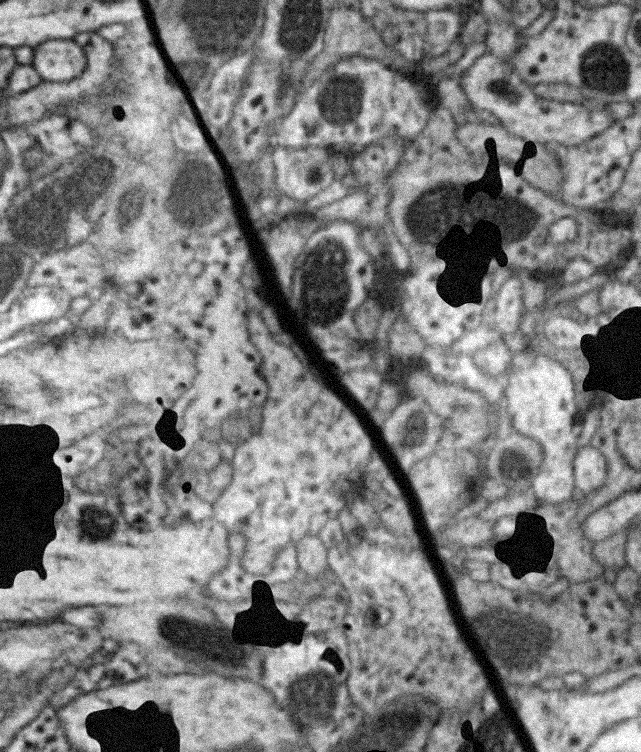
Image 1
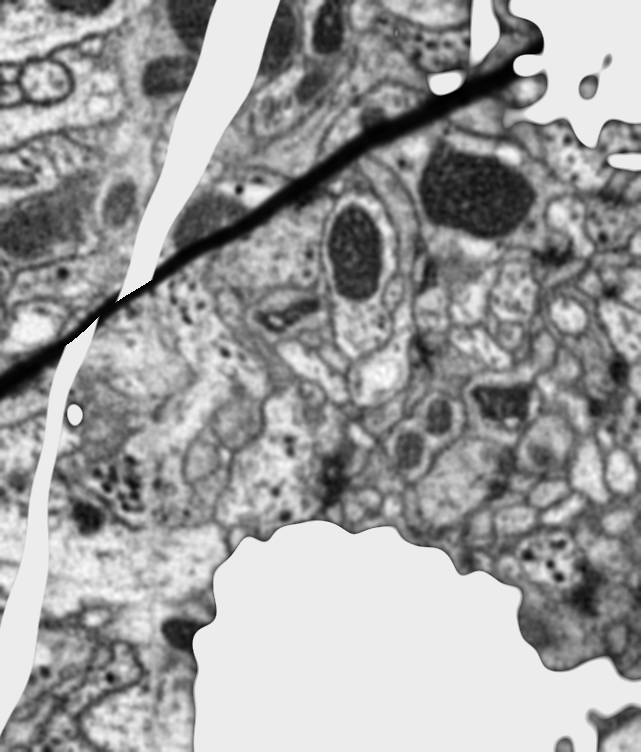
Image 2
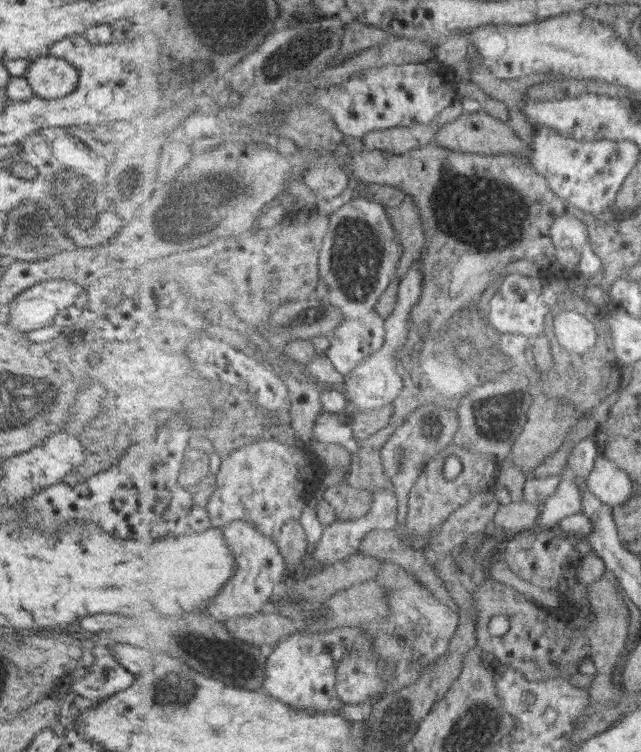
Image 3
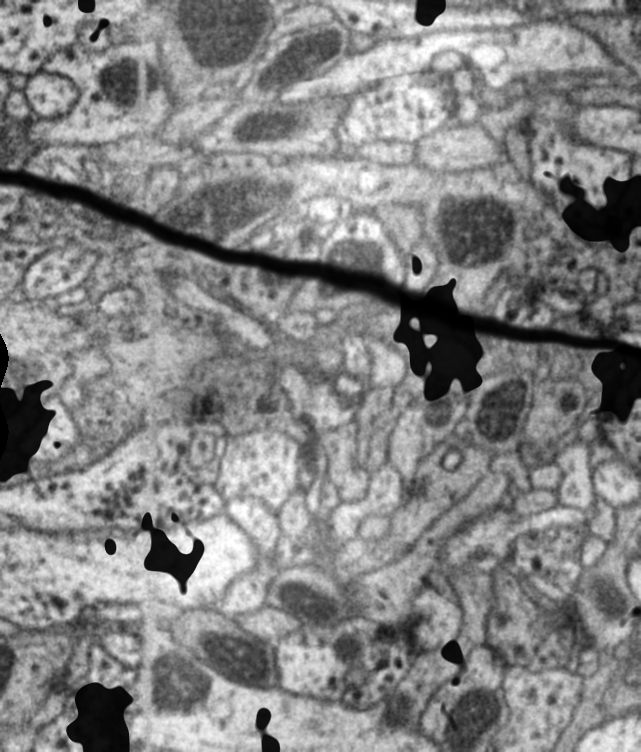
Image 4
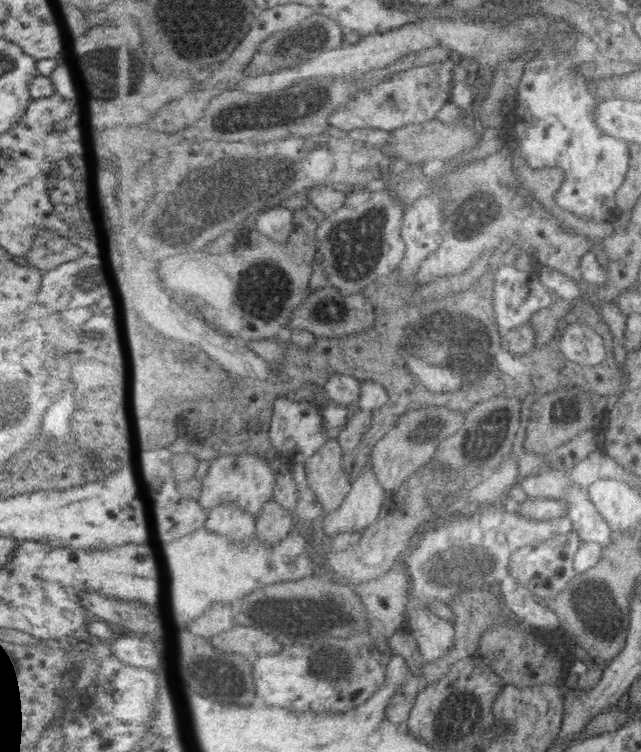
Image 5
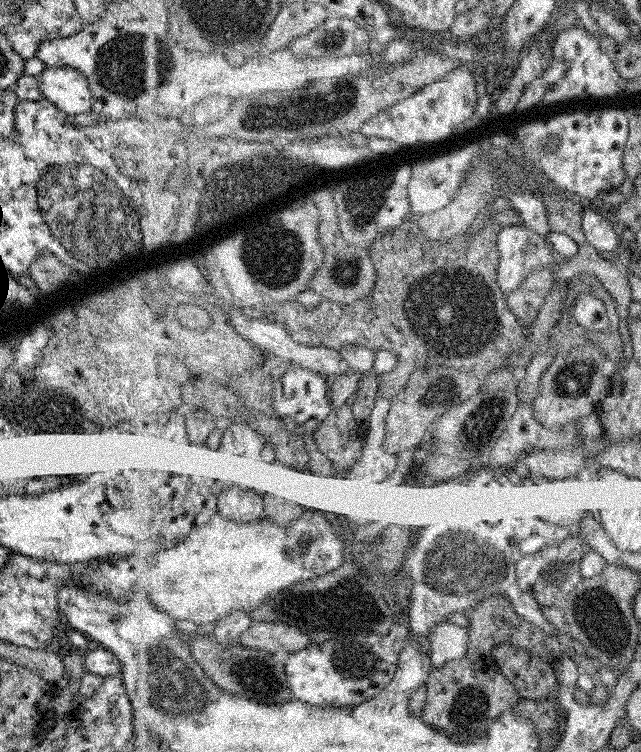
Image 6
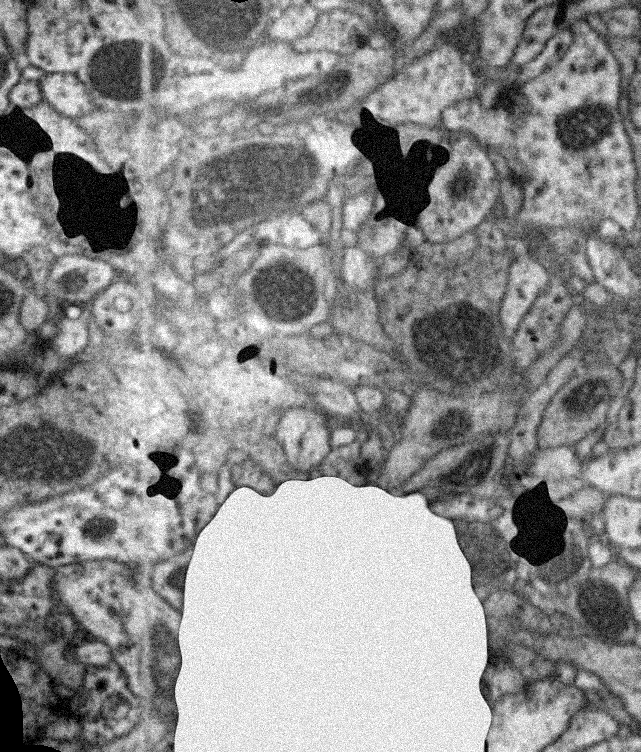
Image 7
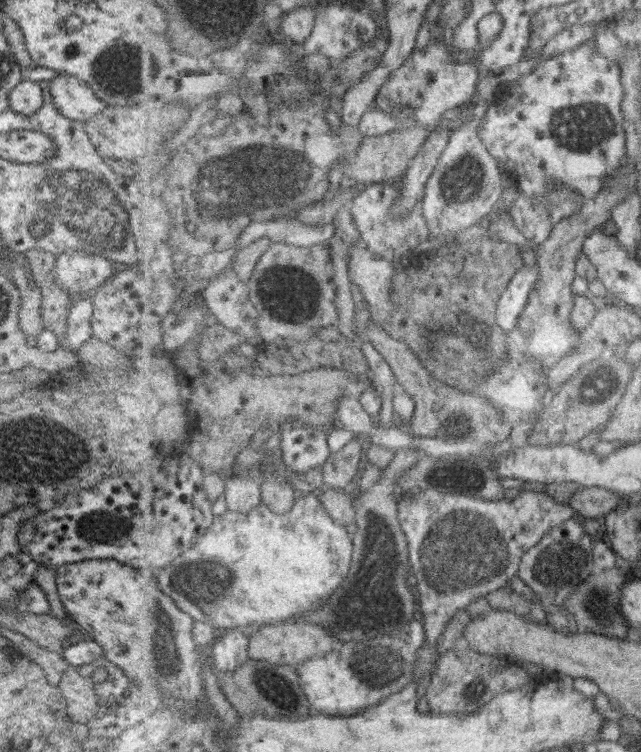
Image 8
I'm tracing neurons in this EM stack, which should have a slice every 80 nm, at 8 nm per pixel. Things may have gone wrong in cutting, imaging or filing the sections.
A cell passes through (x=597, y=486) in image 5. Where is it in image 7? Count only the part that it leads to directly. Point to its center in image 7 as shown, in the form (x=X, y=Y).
(x=633, y=523)

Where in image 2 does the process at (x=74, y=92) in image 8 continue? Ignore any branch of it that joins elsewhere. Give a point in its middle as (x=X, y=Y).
(x=44, y=81)

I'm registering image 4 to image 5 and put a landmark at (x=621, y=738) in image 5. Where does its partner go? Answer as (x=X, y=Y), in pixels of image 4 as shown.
(x=631, y=728)

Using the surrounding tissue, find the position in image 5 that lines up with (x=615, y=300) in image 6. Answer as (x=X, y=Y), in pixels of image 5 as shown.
(x=614, y=335)

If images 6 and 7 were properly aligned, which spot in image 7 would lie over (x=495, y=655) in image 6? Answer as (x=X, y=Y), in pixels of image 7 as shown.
(x=497, y=647)

